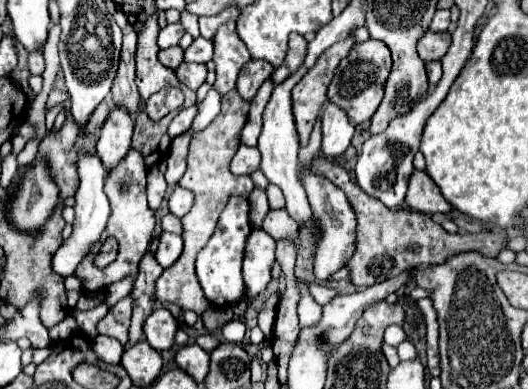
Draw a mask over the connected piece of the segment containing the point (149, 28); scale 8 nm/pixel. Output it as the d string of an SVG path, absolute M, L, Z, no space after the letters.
M149 16L143 22L143 28L139 32L139 44L137 44L137 56L135 56L139 94L143 100L147 100L151 94L159 92L165 86L177 86L185 94L185 106L193 106L197 102L195 92L179 84L179 78L175 76L175 72L157 60L157 52L159 52L157 34L159 34L157 16Z

